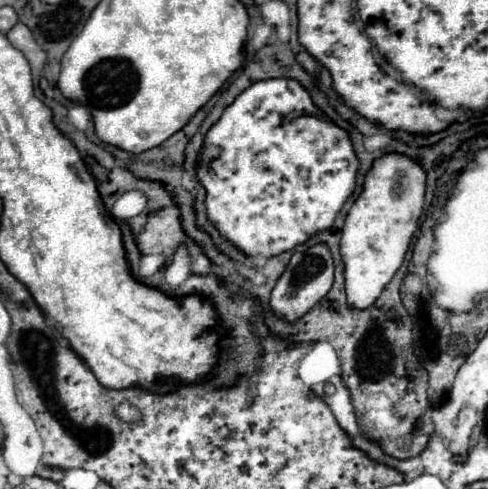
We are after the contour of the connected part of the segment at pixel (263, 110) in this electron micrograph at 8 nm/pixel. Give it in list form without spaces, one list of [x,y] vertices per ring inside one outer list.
[[[267,79],[245,89],[205,135],[197,177],[207,189],[207,215],[225,239],[251,257],[279,255],[305,243],[313,233],[329,229],[355,189],[359,161],[349,133],[329,117],[313,115],[321,113],[299,81]]]

